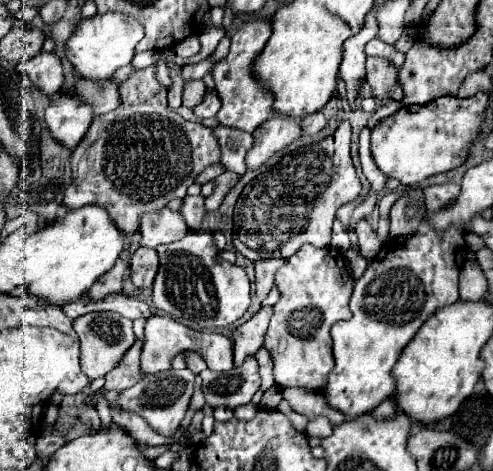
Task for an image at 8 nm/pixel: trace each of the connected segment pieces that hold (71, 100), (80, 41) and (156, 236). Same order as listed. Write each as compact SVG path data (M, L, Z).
M62 94L54 98L44 112L44 120L52 138L70 150L74 150L88 132L92 116L92 108L74 94Z
M110 12L96 14L88 20L82 20L74 34L66 40L66 58L72 62L74 70L88 80L110 80L114 70L130 64L136 44L142 40L144 28L138 20L126 14Z
M162 208L140 216L138 230L140 230L140 246L156 248L160 244L170 244L184 238L188 232L188 226L180 216L180 212Z

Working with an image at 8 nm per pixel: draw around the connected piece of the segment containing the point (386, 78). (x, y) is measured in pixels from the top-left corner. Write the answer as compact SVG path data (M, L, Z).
M368 56L366 58L366 82L370 84L374 96L378 96L380 100L388 100L390 90L398 84L398 70L390 60L382 56Z

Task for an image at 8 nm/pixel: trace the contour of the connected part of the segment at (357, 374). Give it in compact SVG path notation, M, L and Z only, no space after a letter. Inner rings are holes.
M426 220L420 222L418 232L390 238L382 246L382 250L376 254L376 260L368 264L366 272L354 284L354 292L350 298L352 318L336 322L330 330L336 366L332 368L326 388L322 390L328 406L342 412L346 418L358 418L366 412L372 412L382 400L392 396L394 380L390 372L404 346L414 338L428 316L432 316L438 308L444 308L458 300L458 274L464 264L466 250L468 248L464 242L464 234L460 230L450 226L446 232L436 232Z

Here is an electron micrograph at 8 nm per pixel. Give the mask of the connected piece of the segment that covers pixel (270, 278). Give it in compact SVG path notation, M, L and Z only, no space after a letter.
M260 260L256 262L256 296L264 300L272 286L274 286L274 274L284 264L284 260Z

